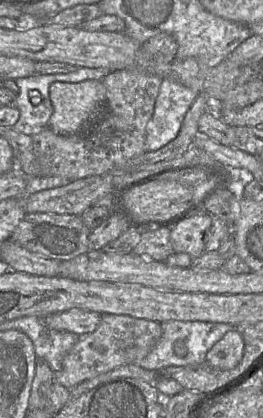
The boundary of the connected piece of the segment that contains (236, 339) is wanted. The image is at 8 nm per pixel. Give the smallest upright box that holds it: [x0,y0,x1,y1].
[206,330,244,370]

